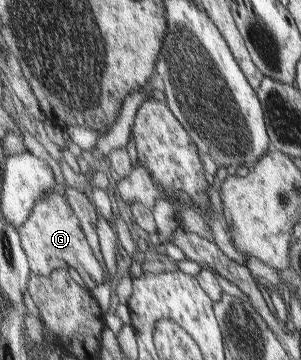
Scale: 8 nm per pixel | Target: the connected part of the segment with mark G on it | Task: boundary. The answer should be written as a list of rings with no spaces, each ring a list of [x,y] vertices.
[[[55,190],[36,201],[28,222],[19,231],[32,273],[50,276],[56,270],[67,270],[67,267],[71,267],[84,280],[88,289],[94,286],[99,288],[106,283],[100,260],[96,260],[96,254],[82,230],[80,218],[66,198]]]

